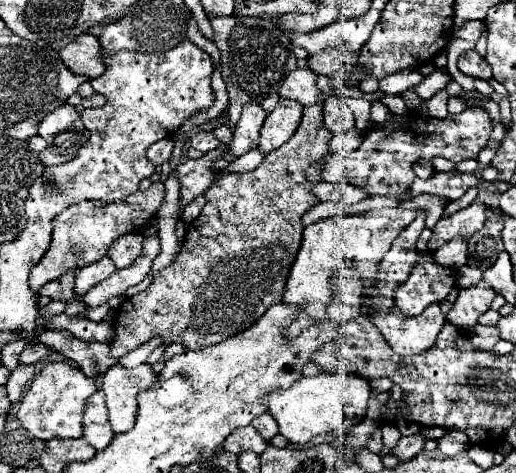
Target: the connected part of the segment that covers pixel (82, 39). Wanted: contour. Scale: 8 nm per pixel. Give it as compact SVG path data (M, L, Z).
M91 33L77 35L77 39L73 39L73 43L69 43L69 45L65 45L59 51L59 55L71 71L75 71L79 75L87 75L89 79L95 79L95 77L103 75L103 71L105 71L99 39Z

